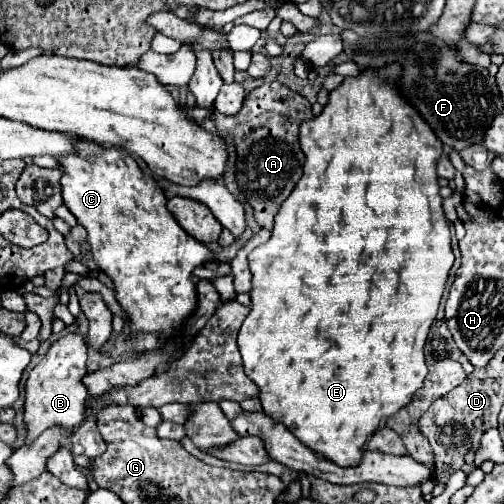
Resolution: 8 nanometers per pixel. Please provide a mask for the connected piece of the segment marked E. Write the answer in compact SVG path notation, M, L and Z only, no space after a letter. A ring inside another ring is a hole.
M389 65L379 73L361 71L359 77L347 77L339 89L331 91L329 105L323 109L323 113L301 125L301 149L307 157L303 177L293 189L293 193L287 197L287 201L283 201L275 217L273 237L249 255L249 271L253 275L253 287L249 293L251 313L247 315L237 337L239 351L245 361L245 373L259 387L259 401L263 405L263 413L275 423L285 425L317 457L333 461L339 467L359 465L367 439L381 425L385 425L385 421L393 413L397 413L405 403L409 403L417 389L421 389L427 375L423 347L427 341L429 327L435 321L449 269L453 267L455 259L451 251L449 225L441 209L443 199L439 195L439 183L435 173L435 165L443 153L443 145L429 129L429 125L421 119L421 115L407 101L399 99L397 89L391 83L383 85L383 77L393 79L393 75L397 73L399 67Z

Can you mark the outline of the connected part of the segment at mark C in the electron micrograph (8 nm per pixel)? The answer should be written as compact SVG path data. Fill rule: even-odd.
M75 141L73 153L59 157L59 165L63 171L61 177L61 193L63 205L77 217L79 225L87 231L87 243L91 247L93 261L101 267L105 275L109 275L115 283L115 293L129 315L129 325L135 331L161 331L161 339L173 339L173 333L187 321L187 317L195 311L197 293L193 269L205 265L211 259L211 251L187 235L175 217L165 207L165 193L163 187L155 181L153 175L145 173L133 155L125 153L125 149L117 147L101 147L93 141Z

